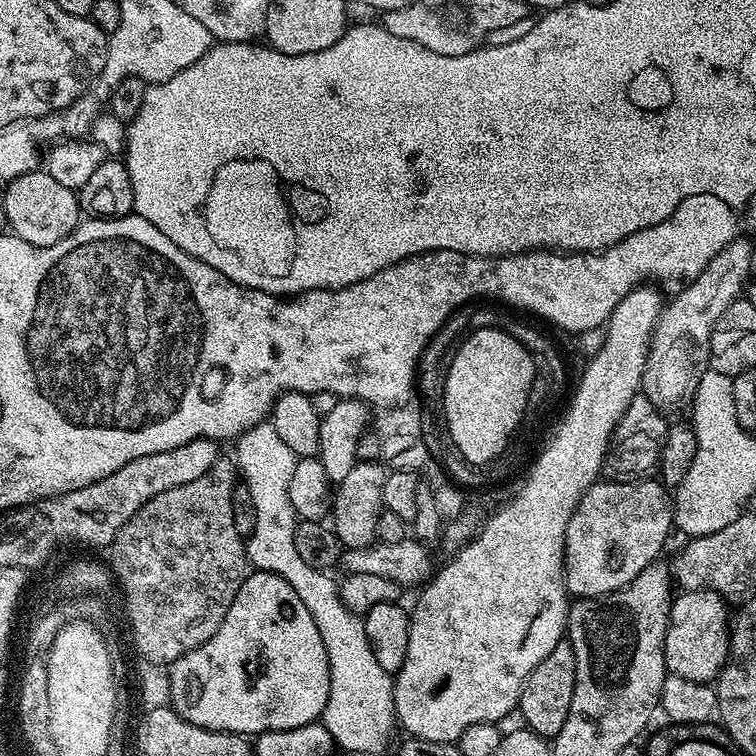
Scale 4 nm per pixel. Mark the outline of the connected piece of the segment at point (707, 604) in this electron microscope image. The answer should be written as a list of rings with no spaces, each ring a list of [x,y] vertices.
[[[681,591],[673,599],[664,639],[664,666],[671,675],[706,684],[715,681],[728,658],[730,608],[718,592]]]

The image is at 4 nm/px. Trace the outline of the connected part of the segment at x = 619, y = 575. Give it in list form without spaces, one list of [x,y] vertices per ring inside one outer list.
[[[645,478],[627,484],[617,484],[615,482],[597,482],[585,492],[584,497],[576,503],[574,514],[568,523],[566,538],[564,539],[564,575],[566,577],[566,587],[573,597],[576,598],[603,598],[609,592],[617,592],[620,588],[625,588],[646,565],[653,563],[656,556],[664,548],[664,543],[668,540],[668,535],[674,532],[674,500],[658,481],[653,478]]]

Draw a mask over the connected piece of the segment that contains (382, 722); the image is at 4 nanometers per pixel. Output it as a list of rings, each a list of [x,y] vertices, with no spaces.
[[[271,422],[256,424],[249,432],[243,432],[235,441],[234,447],[234,460],[238,465],[243,487],[244,484],[248,487],[248,496],[252,499],[253,510],[256,511],[256,529],[253,530],[252,537],[249,540],[247,537],[246,540],[251,567],[261,572],[273,572],[290,582],[294,594],[298,594],[306,610],[310,610],[310,618],[314,618],[314,626],[318,626],[318,634],[322,634],[324,639],[330,666],[330,694],[322,717],[324,728],[332,735],[333,741],[339,747],[341,744],[348,752],[380,752],[388,744],[392,727],[395,729],[398,724],[394,680],[389,672],[378,666],[378,658],[374,658],[374,650],[366,638],[363,619],[342,602],[337,581],[332,581],[327,571],[306,566],[306,562],[302,562],[302,554],[294,550],[298,517],[290,502],[290,478],[294,474],[298,457],[292,453],[290,446],[286,446],[286,442],[282,442],[282,438],[278,438]]]

